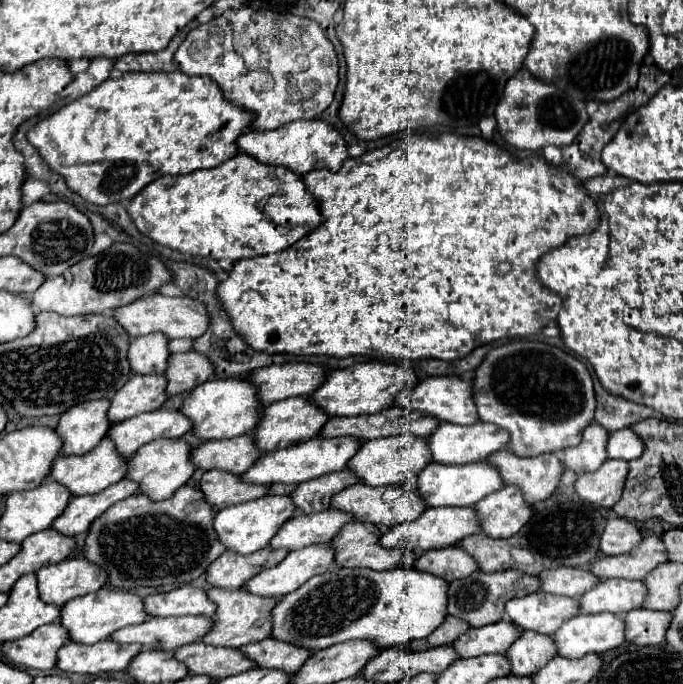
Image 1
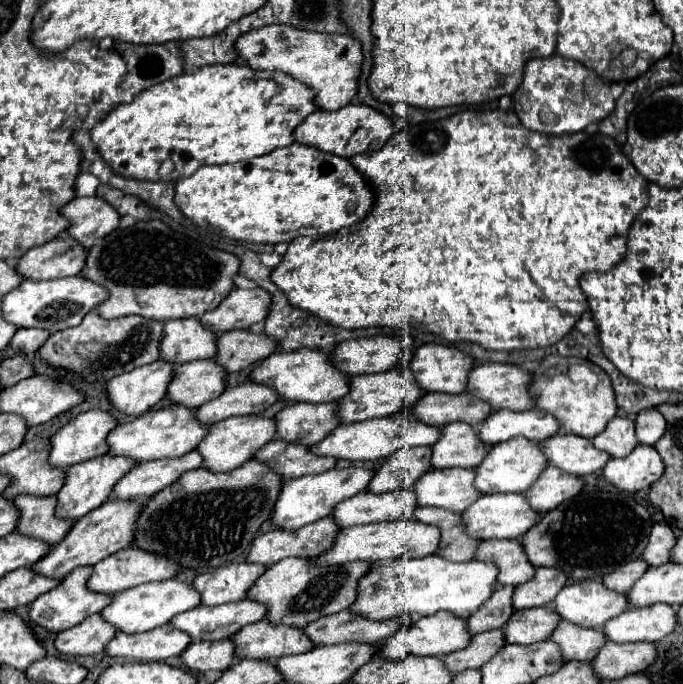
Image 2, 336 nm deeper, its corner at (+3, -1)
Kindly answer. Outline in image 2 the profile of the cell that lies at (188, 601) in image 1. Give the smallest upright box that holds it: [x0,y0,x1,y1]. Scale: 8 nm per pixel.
[193,563,265,605]

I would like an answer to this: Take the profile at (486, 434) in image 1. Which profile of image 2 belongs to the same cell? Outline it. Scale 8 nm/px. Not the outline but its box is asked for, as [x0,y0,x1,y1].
[481,409,561,445]

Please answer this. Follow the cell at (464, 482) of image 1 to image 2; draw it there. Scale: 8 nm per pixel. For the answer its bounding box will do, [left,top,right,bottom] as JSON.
[475,437,547,493]

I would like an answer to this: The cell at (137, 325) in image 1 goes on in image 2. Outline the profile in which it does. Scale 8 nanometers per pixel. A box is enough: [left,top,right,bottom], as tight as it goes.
[199,287,271,333]

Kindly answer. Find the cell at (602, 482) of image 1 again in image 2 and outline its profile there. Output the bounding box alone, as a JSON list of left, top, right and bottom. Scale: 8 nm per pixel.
[603,445,665,491]

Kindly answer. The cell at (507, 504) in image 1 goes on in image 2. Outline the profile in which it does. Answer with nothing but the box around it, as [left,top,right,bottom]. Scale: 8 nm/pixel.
[525,465,585,513]

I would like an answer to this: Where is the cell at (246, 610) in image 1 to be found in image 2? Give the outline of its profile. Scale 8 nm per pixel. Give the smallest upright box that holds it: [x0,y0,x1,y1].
[249,557,371,627]

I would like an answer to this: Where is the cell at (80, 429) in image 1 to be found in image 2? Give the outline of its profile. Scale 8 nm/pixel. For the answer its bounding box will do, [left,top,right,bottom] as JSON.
[107,359,175,415]

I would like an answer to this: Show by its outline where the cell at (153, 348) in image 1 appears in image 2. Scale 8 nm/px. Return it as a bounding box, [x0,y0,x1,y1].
[161,317,217,365]

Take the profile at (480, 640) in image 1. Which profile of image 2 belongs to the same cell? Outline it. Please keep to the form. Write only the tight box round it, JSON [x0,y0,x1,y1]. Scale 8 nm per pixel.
[503,607,561,645]

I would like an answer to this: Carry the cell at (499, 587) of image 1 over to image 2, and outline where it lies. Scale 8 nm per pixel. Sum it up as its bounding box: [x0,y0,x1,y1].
[513,567,567,609]

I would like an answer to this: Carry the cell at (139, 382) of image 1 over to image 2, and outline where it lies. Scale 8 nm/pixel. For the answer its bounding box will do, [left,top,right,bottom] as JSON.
[169,359,227,409]

